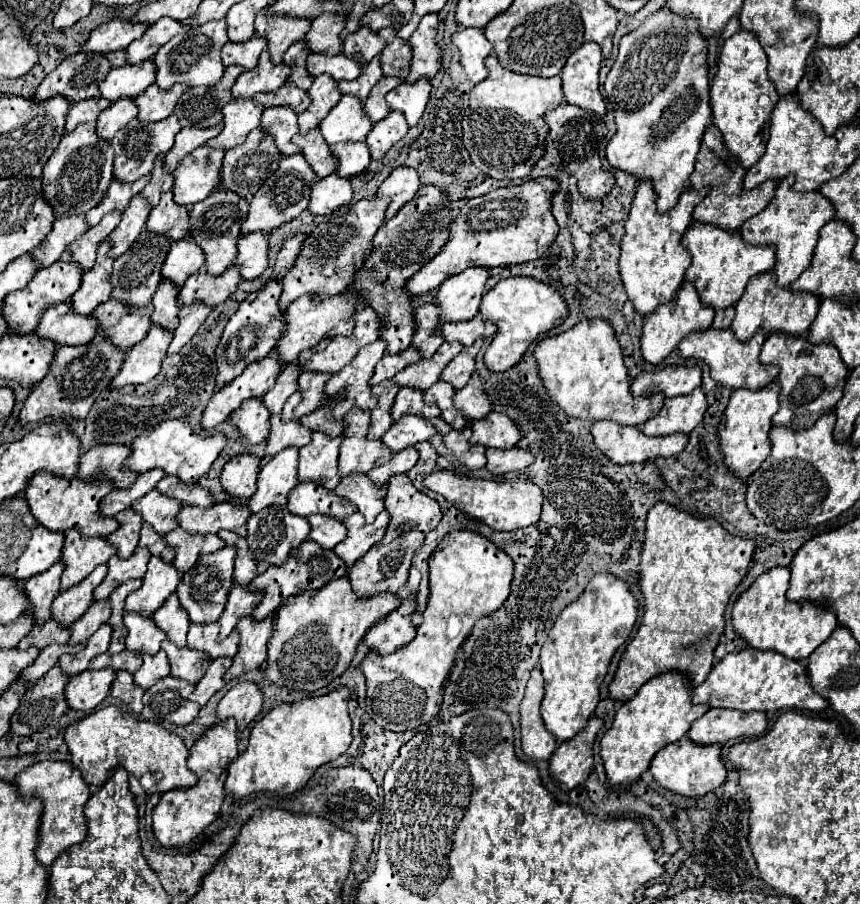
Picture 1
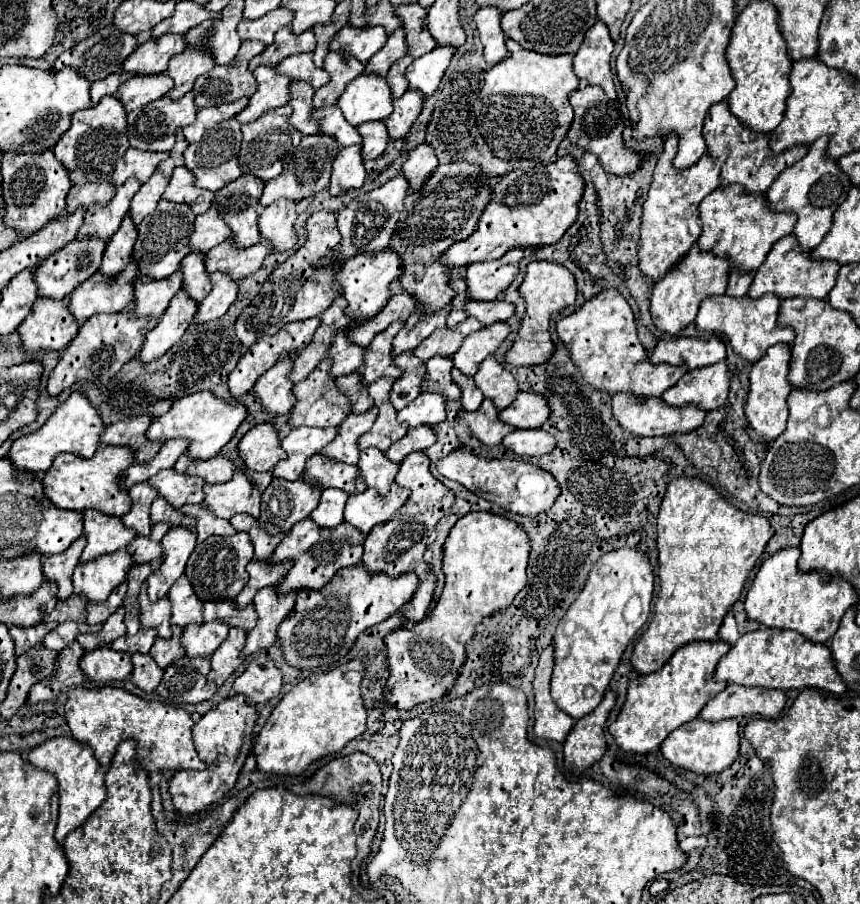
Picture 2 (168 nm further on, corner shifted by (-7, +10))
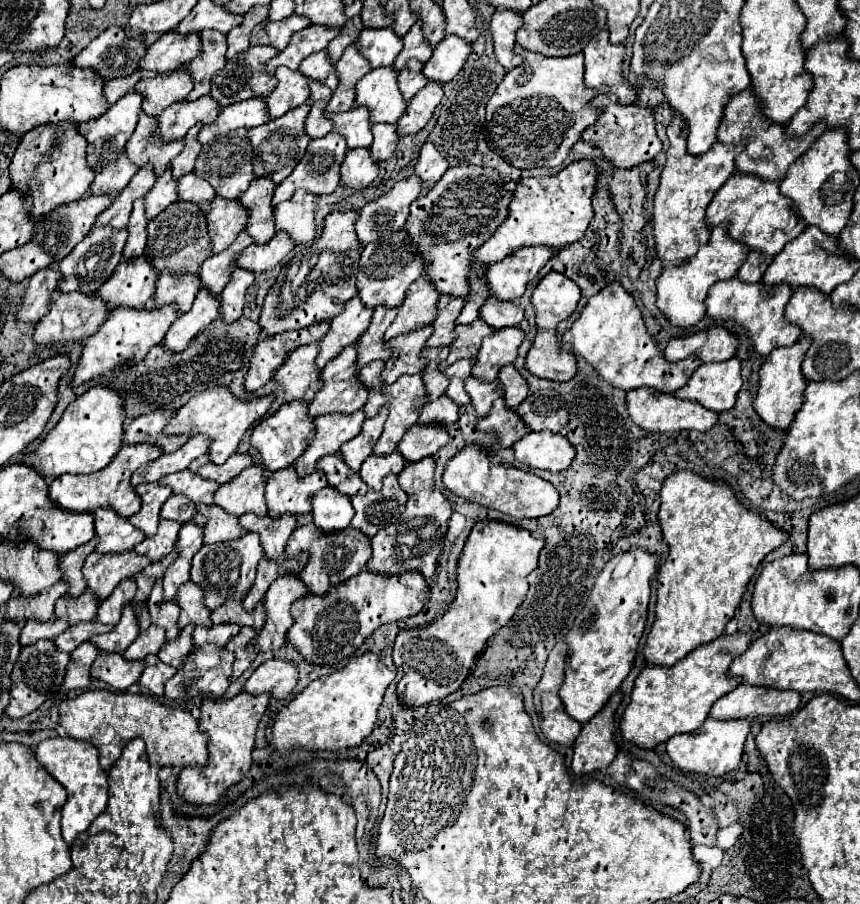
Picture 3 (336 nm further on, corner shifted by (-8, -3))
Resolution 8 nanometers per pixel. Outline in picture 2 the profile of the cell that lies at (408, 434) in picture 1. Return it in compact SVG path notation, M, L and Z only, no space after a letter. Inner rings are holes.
M423 391L405 409L401 409L397 417L399 421L409 423L409 427L419 427L419 425L435 427L447 417L445 415L445 393Z

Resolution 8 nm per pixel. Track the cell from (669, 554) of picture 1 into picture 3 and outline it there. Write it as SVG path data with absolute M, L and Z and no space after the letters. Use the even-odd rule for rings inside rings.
M676 472L666 478L660 490L662 506L658 512L658 522L662 526L662 538L668 544L670 552L666 562L660 566L658 576L658 602L656 602L656 620L646 640L644 656L648 666L674 666L686 654L696 650L710 640L716 640L724 634L724 626L734 618L734 612L746 592L748 582L752 580L762 558L784 544L788 534L778 530L768 520L746 510L730 486L722 482L706 480L692 472Z

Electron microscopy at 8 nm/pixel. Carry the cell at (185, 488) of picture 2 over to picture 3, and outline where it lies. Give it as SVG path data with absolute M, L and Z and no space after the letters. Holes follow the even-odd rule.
M190 470L168 474L166 478L160 480L160 484L170 486L174 494L186 496L194 504L212 504L212 496L214 496L216 488L220 486L220 484L216 484L212 480L204 480L204 478L196 476L196 474L192 474Z

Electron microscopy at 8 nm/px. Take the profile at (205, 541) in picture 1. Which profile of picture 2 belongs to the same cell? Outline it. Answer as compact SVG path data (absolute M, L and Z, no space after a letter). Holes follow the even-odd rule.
M197 503L197 505L183 505L181 507L181 513L189 513L189 515L195 515L197 517L197 543L205 541L209 535L233 535L235 529L233 525L227 521L227 519L221 519L221 517L215 517L213 513L209 513L209 509L203 505L203 503Z

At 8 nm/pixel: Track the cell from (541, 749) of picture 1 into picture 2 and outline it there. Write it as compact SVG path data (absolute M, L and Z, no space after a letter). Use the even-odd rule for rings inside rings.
M549 645L543 649L543 653L539 657L539 665L535 669L535 679L533 679L533 689L535 689L535 725L533 725L533 731L537 737L563 741L567 737L567 733L571 731L575 721L555 705L555 701L549 693L553 665L555 665L553 645Z

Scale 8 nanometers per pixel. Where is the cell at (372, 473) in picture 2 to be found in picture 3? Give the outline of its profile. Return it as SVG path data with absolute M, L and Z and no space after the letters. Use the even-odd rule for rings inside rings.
M398 452L388 456L368 456L360 468L360 476L372 490L382 490L382 480L390 474L400 474L404 464L406 462Z

